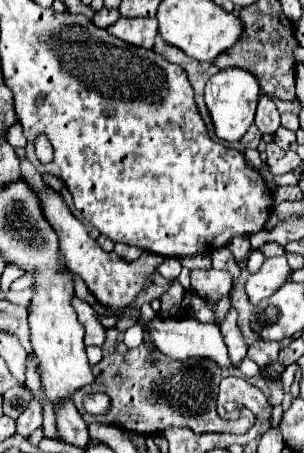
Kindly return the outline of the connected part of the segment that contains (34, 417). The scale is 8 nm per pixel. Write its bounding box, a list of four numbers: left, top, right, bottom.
[17,396,43,436]

